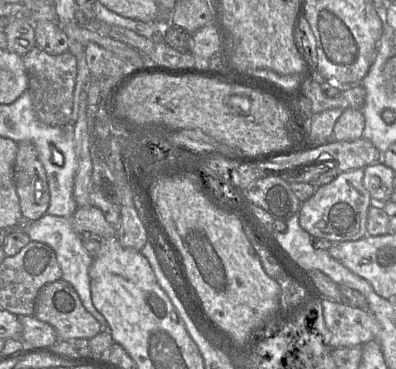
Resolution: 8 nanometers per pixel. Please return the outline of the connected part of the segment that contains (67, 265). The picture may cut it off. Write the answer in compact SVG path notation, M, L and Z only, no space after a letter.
M45 214L32 222L27 235L31 241L48 245L54 252L61 268L62 278L71 284L78 293L84 308L92 314L101 324L101 330L110 332L110 327L104 316L95 308L91 298L89 268L93 258L83 246L81 236L72 227L70 218Z

